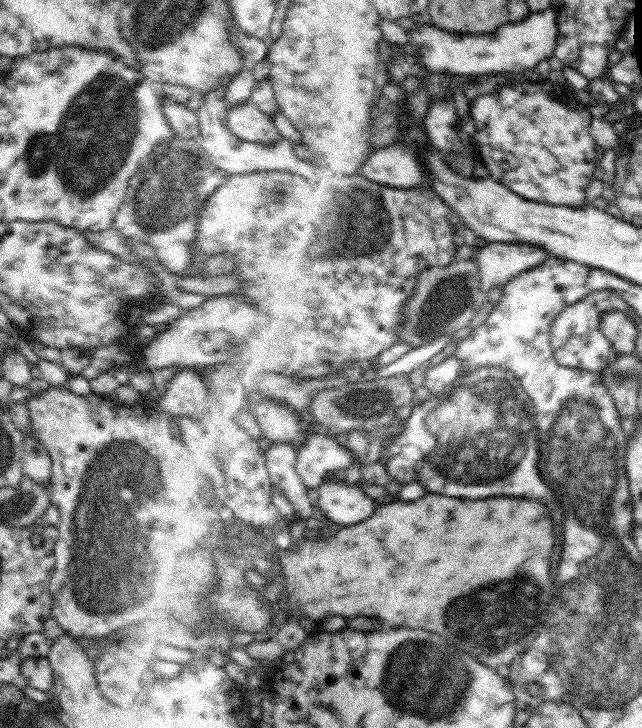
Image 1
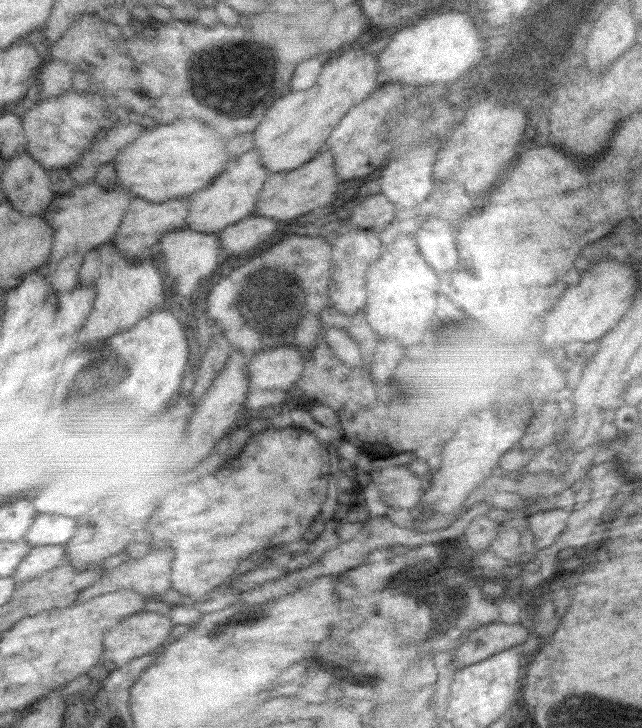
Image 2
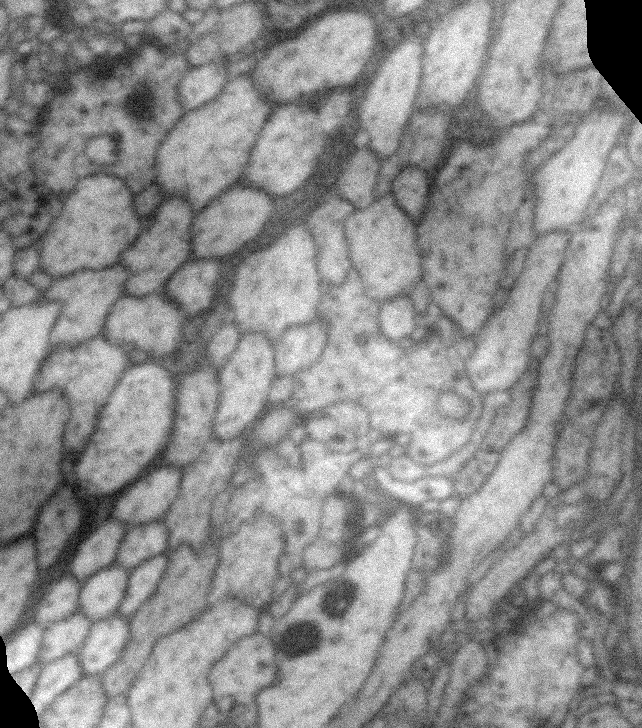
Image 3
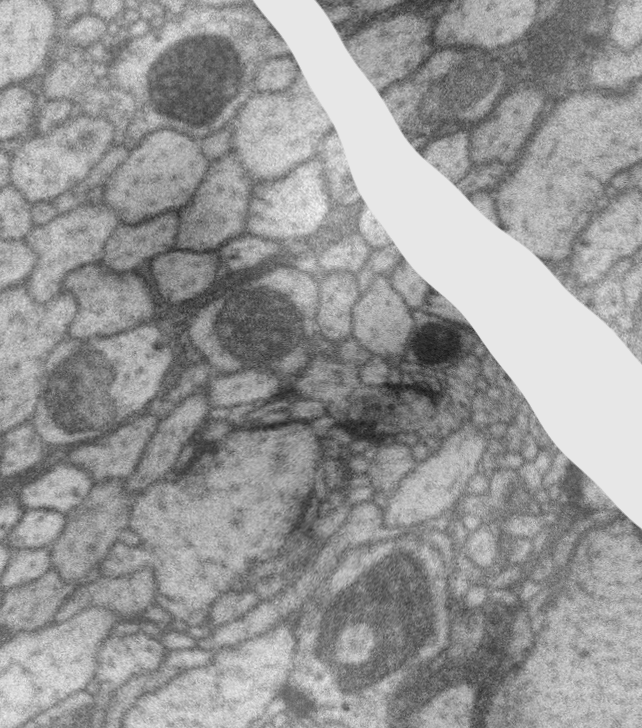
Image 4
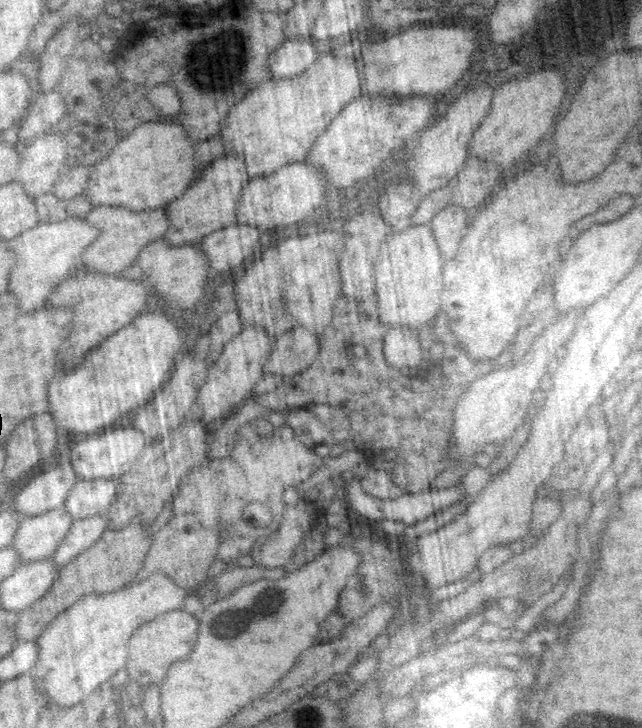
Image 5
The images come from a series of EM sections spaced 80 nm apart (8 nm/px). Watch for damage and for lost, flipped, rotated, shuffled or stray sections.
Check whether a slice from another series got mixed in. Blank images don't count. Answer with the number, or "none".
1

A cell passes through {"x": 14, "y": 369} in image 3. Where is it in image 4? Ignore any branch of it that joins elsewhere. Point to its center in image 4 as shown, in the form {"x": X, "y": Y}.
{"x": 72, "y": 240}

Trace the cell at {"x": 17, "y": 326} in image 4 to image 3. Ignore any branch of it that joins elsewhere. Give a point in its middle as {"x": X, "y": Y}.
{"x": 24, "y": 467}

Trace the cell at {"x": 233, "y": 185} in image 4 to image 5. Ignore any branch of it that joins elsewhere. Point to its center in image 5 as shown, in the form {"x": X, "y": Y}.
{"x": 210, "y": 204}

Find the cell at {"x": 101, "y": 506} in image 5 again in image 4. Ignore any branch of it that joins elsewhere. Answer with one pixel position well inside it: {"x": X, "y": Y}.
{"x": 40, "y": 527}

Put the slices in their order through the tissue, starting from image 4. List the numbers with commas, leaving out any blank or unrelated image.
4, 2, 5, 3

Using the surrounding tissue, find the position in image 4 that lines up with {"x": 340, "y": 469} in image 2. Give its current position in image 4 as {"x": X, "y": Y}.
{"x": 327, "y": 456}

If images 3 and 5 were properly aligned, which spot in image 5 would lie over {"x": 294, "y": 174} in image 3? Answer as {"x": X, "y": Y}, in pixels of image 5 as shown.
{"x": 345, "y": 173}

